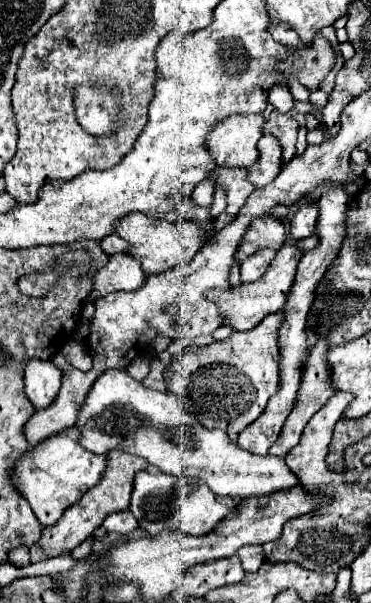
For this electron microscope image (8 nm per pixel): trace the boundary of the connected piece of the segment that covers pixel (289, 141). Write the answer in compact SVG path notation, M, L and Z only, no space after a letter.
M274 110L270 114L270 120L264 124L264 132L278 138L280 148L282 148L282 164L290 162L290 158L295 156L298 134L298 122L292 118L292 114L290 112L280 114Z

